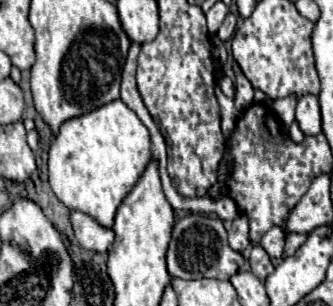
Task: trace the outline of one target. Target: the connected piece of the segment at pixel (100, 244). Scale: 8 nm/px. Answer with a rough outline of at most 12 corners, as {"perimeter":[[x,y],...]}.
{"perimeter":[[70,212],[74,236],[82,248],[108,252],[112,230],[84,212]]}

